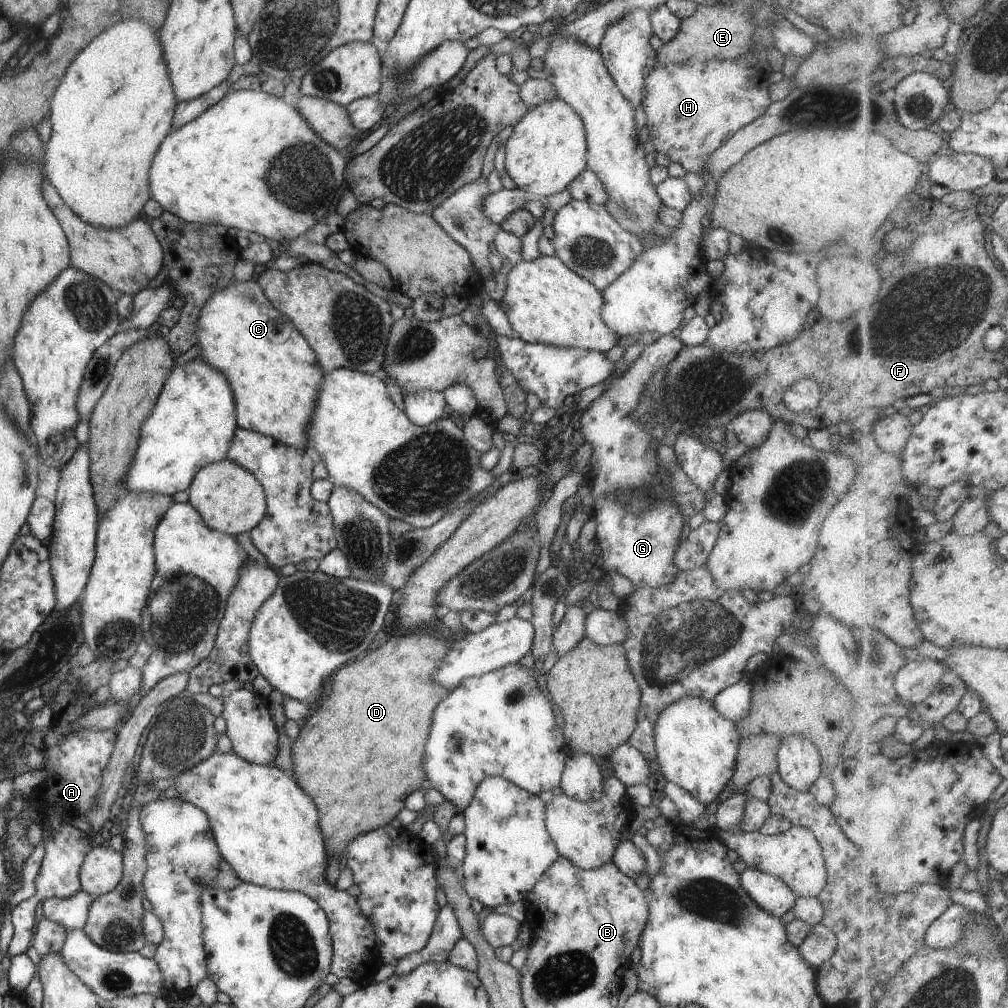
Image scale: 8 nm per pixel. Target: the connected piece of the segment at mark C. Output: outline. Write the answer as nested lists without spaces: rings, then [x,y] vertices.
[[[232,280],[229,286],[214,292],[200,310],[196,335],[199,357],[221,371],[230,384],[236,426],[274,438],[281,445],[305,451],[308,442],[306,426],[310,422],[310,414],[314,412],[323,374],[307,341],[287,317],[271,306],[257,282]]]

